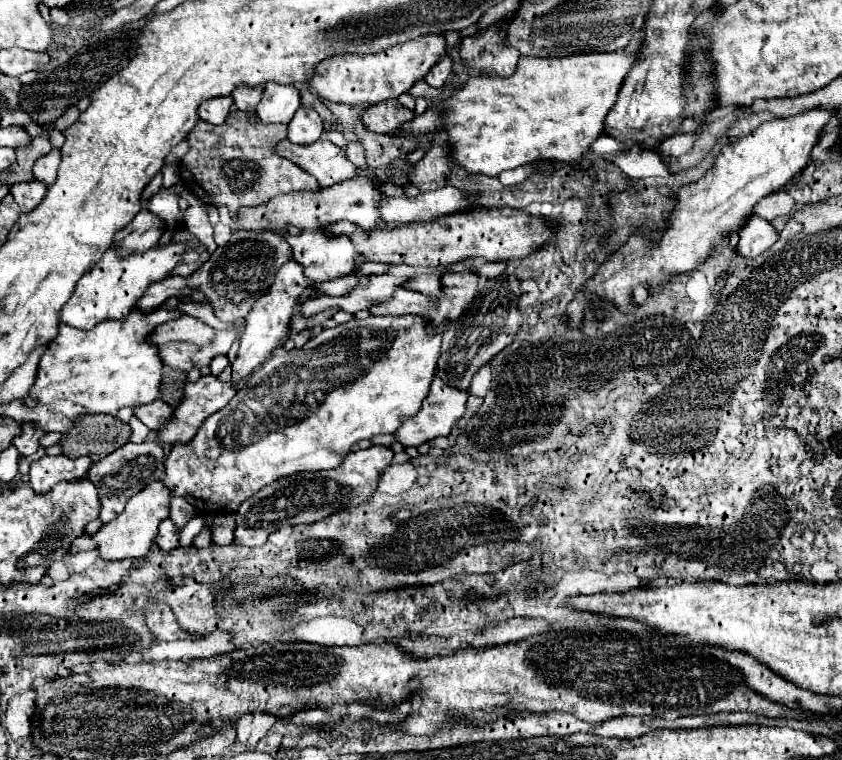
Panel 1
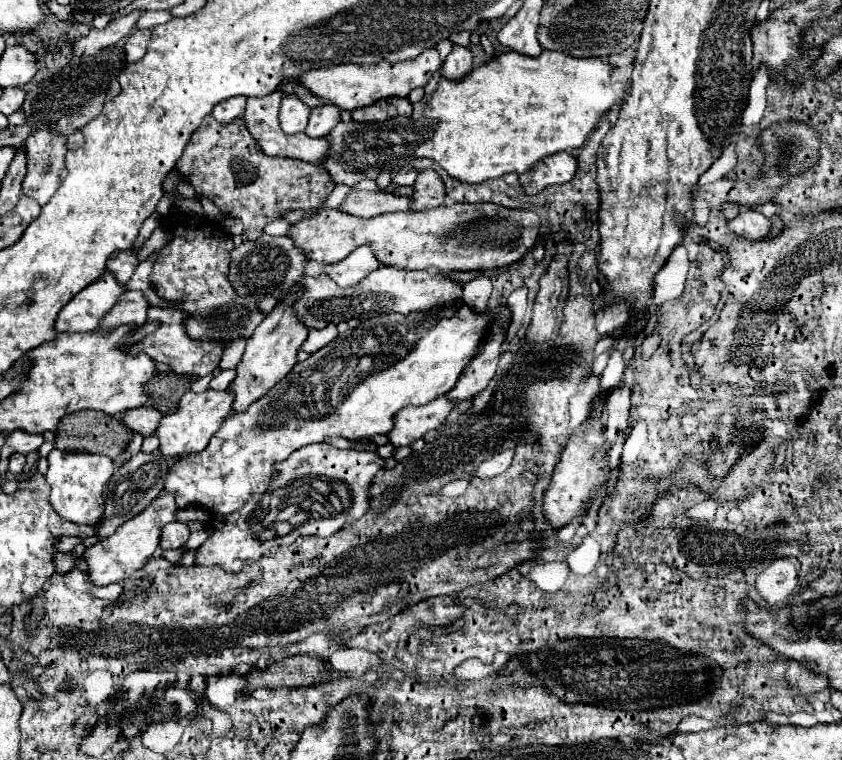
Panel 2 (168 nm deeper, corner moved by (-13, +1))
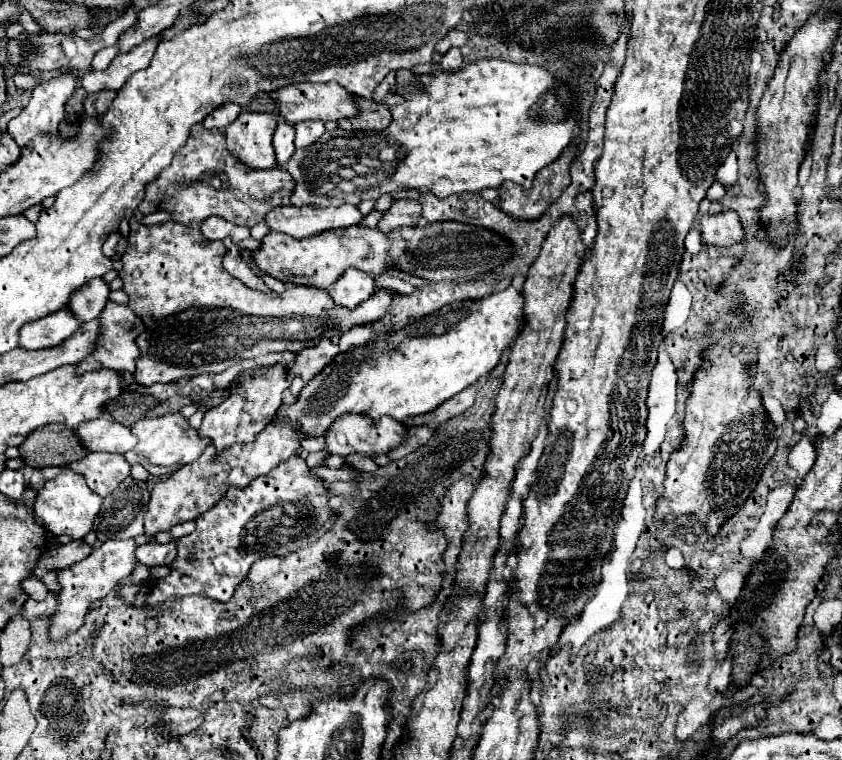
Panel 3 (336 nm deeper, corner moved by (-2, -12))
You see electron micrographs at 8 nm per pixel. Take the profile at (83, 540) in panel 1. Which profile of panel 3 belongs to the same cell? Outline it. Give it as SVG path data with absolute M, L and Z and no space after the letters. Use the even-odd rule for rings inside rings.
M24 578L22 582L20 582L20 588L22 588L22 592L24 594L28 594L28 598L32 598L32 600L44 600L46 596L48 596L48 590L46 590L46 586L38 580L38 578Z

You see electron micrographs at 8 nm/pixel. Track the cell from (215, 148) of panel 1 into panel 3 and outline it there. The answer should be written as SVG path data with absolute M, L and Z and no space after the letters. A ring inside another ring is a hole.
M196 124L190 130L188 142L176 152L172 164L160 172L160 176L148 184L146 198L140 204L142 214L154 212L154 200L158 210L170 212L172 222L200 228L210 216L220 216L232 224L252 228L264 222L264 216L276 206L288 206L294 190L294 180L288 170L254 170L236 160L228 148L220 130L208 130Z

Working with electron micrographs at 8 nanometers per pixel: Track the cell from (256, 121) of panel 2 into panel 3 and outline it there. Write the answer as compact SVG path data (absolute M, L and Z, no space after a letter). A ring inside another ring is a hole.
M242 112L236 122L224 130L226 146L242 164L250 168L274 168L276 156L272 134L278 124L278 114Z

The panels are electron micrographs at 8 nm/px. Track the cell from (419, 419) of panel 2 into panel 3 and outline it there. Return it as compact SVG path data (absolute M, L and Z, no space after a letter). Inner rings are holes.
M352 414L352 416L340 416L340 420L334 420L332 428L328 428L324 438L326 438L324 452L328 452L328 454L338 454L338 456L348 456L354 452L360 452L364 456L386 454L390 448L396 448L398 444L402 444L406 440L406 426L400 424L398 420L392 420L390 416L382 416L382 420L372 424L372 420L368 420L368 416Z

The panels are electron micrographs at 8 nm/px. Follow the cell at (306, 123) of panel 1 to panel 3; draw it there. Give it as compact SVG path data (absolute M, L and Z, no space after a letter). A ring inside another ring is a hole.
M320 120L296 122L294 130L296 130L296 148L304 148L308 144L314 144L324 134L324 122Z

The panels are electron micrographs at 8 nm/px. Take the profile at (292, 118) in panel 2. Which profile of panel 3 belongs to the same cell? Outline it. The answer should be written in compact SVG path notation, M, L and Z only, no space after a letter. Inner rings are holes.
M284 120L278 122L278 128L274 132L274 150L276 150L276 162L278 166L286 164L294 152L294 128L292 124L286 124Z

